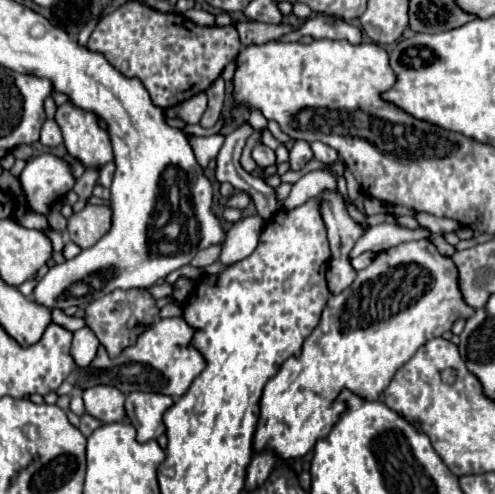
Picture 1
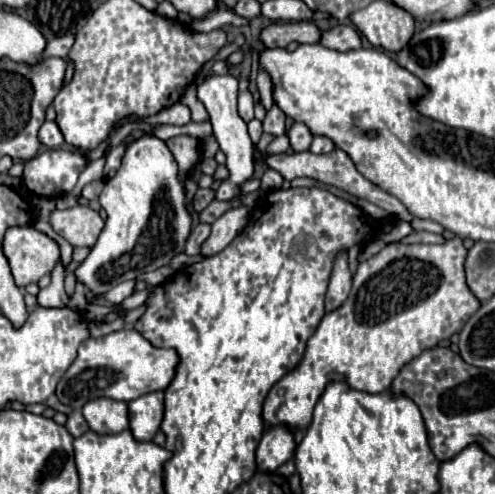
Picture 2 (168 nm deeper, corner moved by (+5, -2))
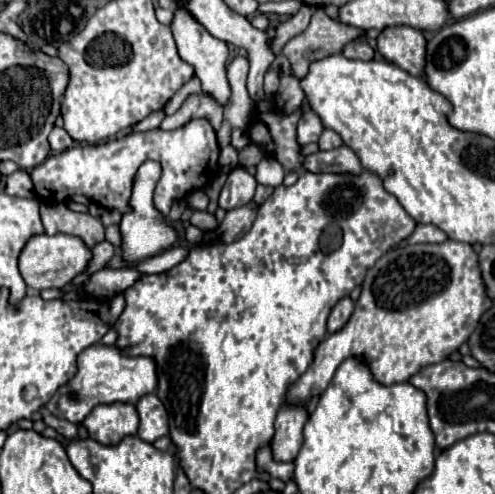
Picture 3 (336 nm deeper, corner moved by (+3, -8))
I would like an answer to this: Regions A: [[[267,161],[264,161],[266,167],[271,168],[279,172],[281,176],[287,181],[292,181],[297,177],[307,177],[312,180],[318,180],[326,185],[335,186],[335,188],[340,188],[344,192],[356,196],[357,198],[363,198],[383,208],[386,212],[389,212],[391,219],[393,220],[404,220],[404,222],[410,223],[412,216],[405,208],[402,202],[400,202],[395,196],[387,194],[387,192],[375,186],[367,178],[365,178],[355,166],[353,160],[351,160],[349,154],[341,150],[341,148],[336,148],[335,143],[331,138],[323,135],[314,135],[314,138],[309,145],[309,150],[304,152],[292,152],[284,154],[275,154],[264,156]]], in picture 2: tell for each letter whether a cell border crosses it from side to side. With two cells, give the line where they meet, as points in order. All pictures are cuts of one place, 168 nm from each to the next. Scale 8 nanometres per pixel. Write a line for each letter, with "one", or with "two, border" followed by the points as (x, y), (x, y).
A: two, border (335, 148), (326, 153), (315, 153), (309, 150)

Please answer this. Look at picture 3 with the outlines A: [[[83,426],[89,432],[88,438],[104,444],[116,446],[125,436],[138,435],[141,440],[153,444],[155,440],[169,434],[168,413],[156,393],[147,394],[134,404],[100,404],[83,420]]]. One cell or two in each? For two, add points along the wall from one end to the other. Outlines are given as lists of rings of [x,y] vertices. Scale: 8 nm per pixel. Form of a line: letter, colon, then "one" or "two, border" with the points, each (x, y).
A: two, border (136, 405), (135, 409), (138, 417), (136, 434)

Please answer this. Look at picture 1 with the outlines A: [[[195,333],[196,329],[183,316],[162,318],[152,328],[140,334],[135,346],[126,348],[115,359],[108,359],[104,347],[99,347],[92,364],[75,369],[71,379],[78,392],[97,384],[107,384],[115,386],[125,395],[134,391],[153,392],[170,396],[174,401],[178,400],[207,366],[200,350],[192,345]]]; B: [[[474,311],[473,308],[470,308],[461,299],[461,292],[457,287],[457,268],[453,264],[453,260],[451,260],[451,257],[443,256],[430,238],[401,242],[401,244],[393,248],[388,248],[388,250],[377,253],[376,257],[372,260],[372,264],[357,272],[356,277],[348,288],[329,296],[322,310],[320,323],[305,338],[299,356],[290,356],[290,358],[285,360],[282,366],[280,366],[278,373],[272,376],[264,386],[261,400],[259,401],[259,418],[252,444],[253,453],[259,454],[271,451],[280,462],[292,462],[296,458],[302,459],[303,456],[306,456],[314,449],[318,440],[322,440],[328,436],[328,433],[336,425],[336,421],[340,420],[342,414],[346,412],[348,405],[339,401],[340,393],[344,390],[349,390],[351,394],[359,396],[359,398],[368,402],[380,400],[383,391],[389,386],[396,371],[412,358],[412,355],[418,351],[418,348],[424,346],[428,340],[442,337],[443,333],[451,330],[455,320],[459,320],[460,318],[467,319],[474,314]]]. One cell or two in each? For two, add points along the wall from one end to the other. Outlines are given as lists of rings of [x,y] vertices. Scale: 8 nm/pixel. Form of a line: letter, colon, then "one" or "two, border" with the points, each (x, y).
A: one
B: one

